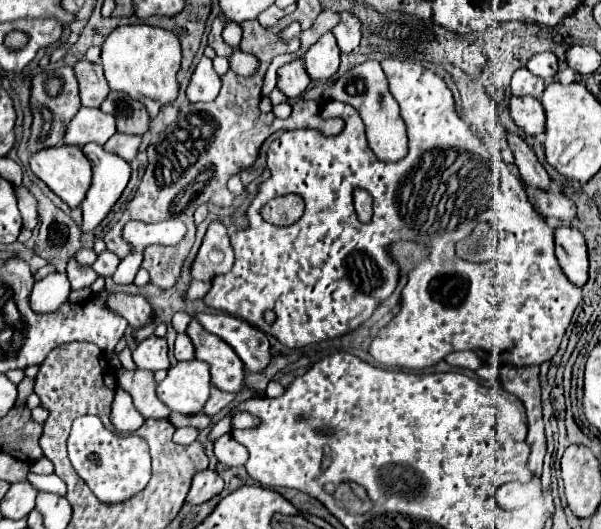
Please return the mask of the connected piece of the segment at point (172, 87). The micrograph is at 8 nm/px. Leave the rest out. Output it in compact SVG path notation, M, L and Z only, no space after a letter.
M128 24L112 30L112 34L102 44L100 56L110 90L122 90L130 98L142 102L150 118L156 118L162 104L176 100L176 72L180 70L180 58L182 54L176 34L148 24Z

